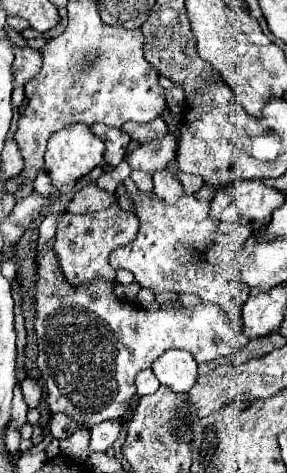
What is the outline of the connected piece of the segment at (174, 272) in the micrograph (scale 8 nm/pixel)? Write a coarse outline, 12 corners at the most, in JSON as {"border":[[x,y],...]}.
{"border":[[184,194],[132,196],[140,232],[110,254],[142,288],[190,292],[242,324],[248,284],[208,262],[216,222]]}

